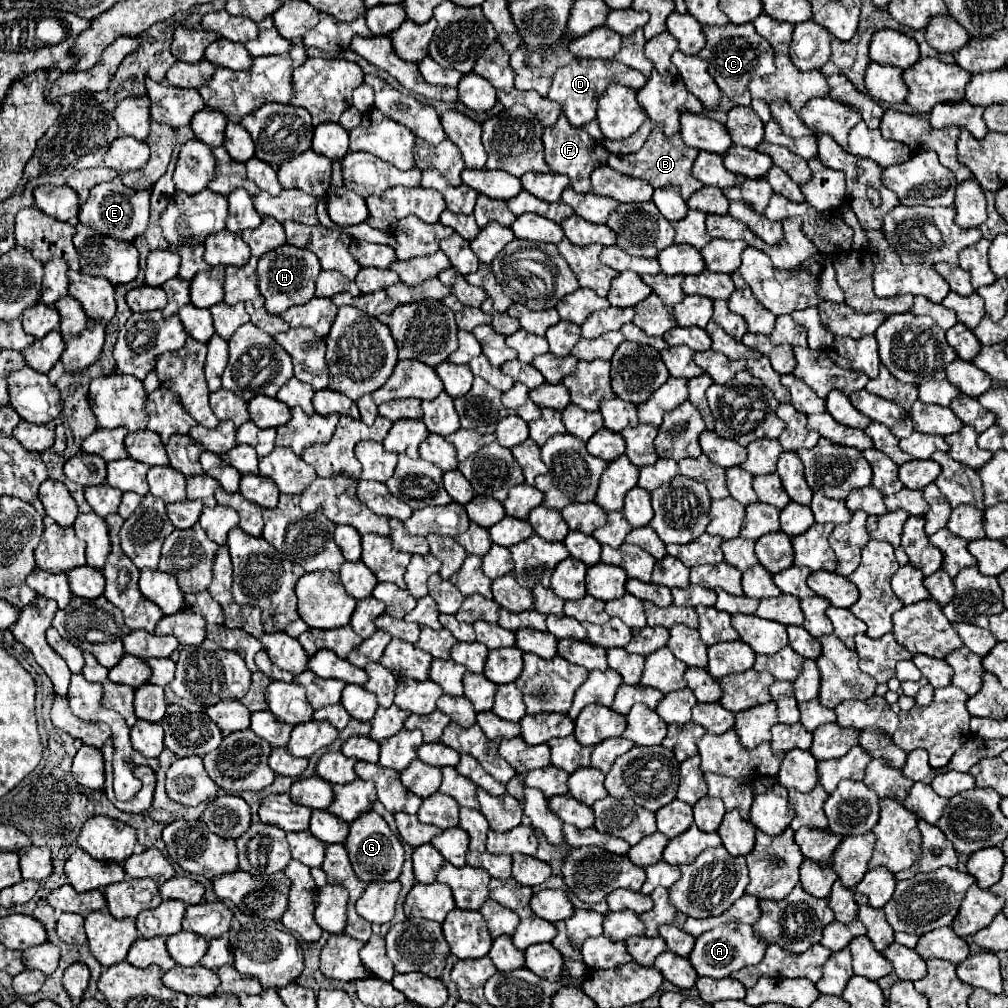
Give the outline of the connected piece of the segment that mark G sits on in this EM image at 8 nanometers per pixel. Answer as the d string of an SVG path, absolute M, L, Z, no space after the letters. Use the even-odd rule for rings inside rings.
M370 811L368 815L358 817L352 825L350 825L350 835L344 843L352 869L358 875L358 879L366 881L366 883L374 883L374 881L396 881L400 871L402 871L402 863L404 863L404 849L402 843L398 841L398 837L390 831L388 823L374 811Z

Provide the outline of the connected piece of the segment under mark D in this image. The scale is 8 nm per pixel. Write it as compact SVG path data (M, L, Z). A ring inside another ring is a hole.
M572 59L572 63L568 63L566 67L562 67L554 73L554 81L552 81L552 87L548 91L548 99L562 103L562 113L566 115L570 125L582 127L596 117L598 97L612 83L622 83L624 87L638 91L640 87L644 87L646 81L648 79L642 73L638 73L638 71L618 63L614 59L610 59L610 61L606 61L606 59L586 59L586 61L584 59Z

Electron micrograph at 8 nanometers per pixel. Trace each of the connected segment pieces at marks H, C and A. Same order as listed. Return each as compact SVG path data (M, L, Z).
M284 243L258 259L258 289L266 301L264 309L270 315L280 315L290 307L304 305L314 297L314 285L322 267L314 253L308 249L298 249L290 243Z
M726 23L722 27L706 25L704 35L706 35L706 47L698 55L708 61L708 73L712 75L716 85L722 89L722 93L728 95L736 105L738 103L750 105L750 91L748 91L750 79L764 77L776 69L774 51L770 43L756 35L752 23L744 23L744 25Z
M728 923L728 925L702 933L696 939L696 945L688 959L694 965L694 969L698 971L698 975L702 975L702 977L706 975L712 979L724 979L730 973L734 973L746 965L756 965L762 959L764 951L766 951L766 943L762 943L760 939L754 939L754 931L750 925Z

